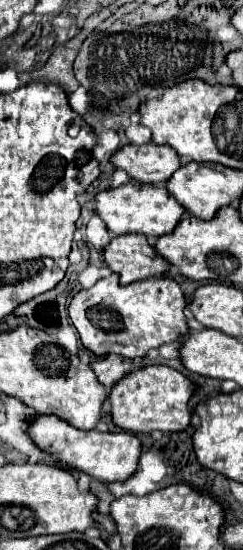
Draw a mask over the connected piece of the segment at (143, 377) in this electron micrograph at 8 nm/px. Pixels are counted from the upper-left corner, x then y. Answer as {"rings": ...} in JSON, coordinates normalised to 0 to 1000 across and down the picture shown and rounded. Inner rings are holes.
{"rings":[[[609,664],[510,682],[453,707],[453,755],[477,776],[535,787],[749,784],[782,773],[790,747],[774,744],[774,725],[790,715],[798,700],[749,678],[667,664]]]}

